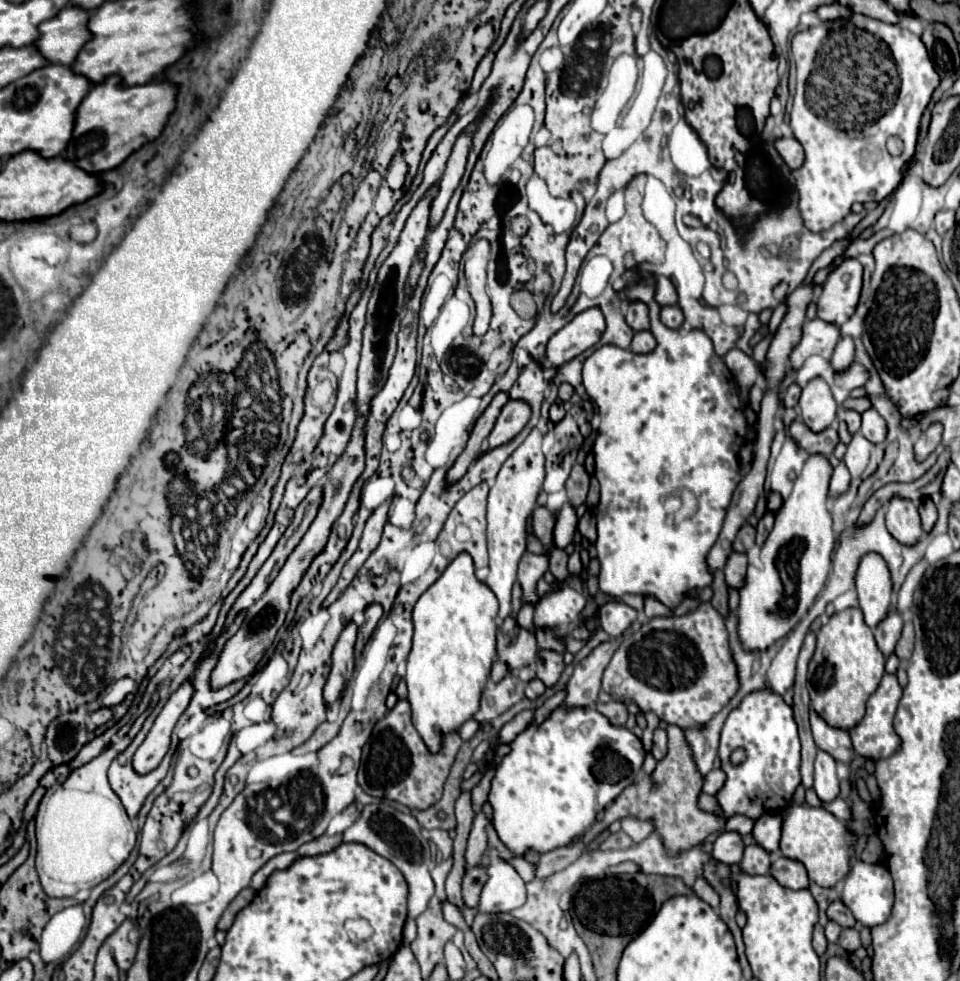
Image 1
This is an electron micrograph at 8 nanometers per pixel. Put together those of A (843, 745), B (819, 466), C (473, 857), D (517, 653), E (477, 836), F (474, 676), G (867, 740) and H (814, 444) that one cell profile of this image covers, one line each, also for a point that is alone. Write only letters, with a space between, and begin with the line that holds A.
A
B
C E
D
F
G
H

